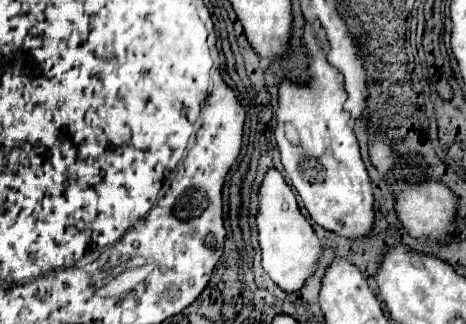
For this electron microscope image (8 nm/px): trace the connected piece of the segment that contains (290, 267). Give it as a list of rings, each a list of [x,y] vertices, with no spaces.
[[[276,168],[268,170],[264,184],[260,188],[260,210],[256,222],[264,272],[284,292],[288,294],[298,292],[318,268],[318,260],[322,256],[322,242],[316,238],[310,222],[298,210],[294,192],[290,190],[290,186],[284,182],[282,174]]]

